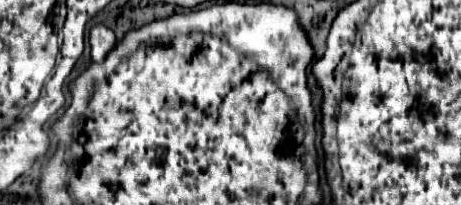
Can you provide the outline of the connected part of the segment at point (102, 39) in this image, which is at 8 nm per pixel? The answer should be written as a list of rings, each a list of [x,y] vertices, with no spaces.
[[[94,25],[90,29],[90,47],[92,47],[94,61],[102,61],[106,57],[106,53],[110,49],[114,49],[114,45],[116,45],[116,37],[114,37],[112,29],[108,29],[106,25]]]

